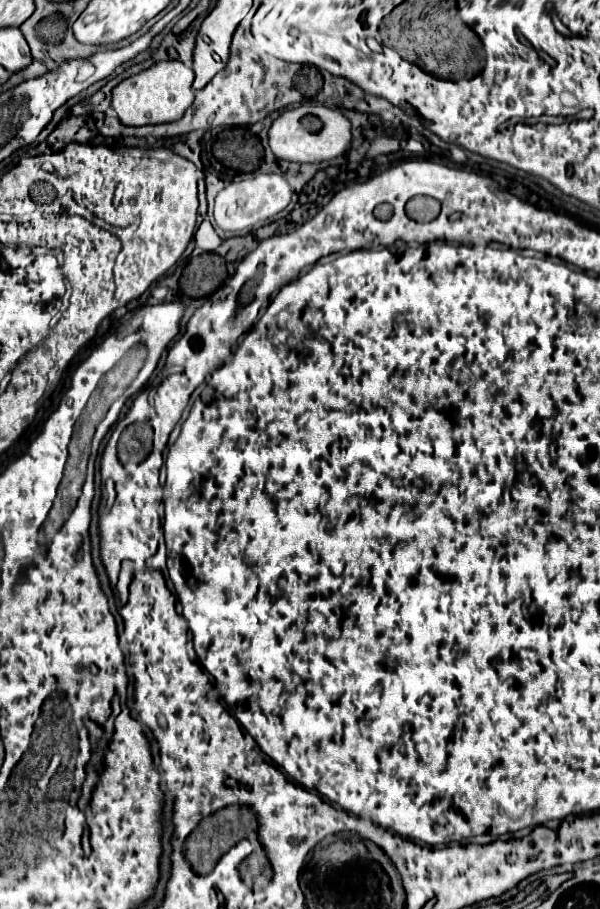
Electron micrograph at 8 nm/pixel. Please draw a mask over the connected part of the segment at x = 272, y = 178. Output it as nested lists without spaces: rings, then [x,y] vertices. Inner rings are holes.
[[[259,174],[251,180],[231,182],[215,198],[215,222],[221,230],[237,232],[279,214],[289,204],[289,200],[291,200],[291,188],[287,180],[279,174]]]

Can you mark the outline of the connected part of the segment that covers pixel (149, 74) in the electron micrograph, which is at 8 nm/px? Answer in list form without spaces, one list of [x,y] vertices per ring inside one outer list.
[[[157,62],[137,76],[125,78],[113,88],[113,110],[125,126],[163,124],[179,120],[185,110],[193,104],[193,70],[183,62]]]

